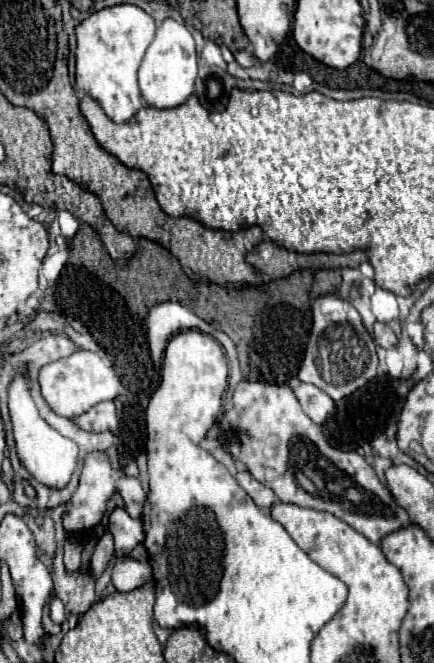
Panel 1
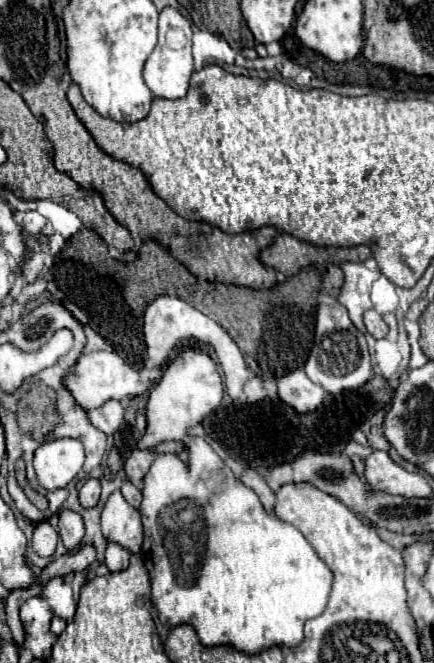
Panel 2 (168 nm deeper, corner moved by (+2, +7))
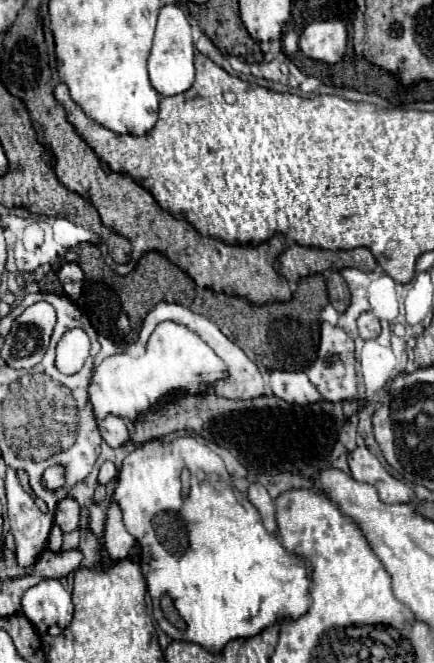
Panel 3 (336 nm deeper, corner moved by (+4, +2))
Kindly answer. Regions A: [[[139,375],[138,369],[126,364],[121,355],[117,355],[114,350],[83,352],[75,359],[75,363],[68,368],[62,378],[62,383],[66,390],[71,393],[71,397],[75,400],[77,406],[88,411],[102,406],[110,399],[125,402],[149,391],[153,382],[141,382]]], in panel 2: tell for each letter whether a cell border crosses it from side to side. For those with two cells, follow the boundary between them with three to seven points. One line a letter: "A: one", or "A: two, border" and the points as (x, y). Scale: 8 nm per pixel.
A: one

